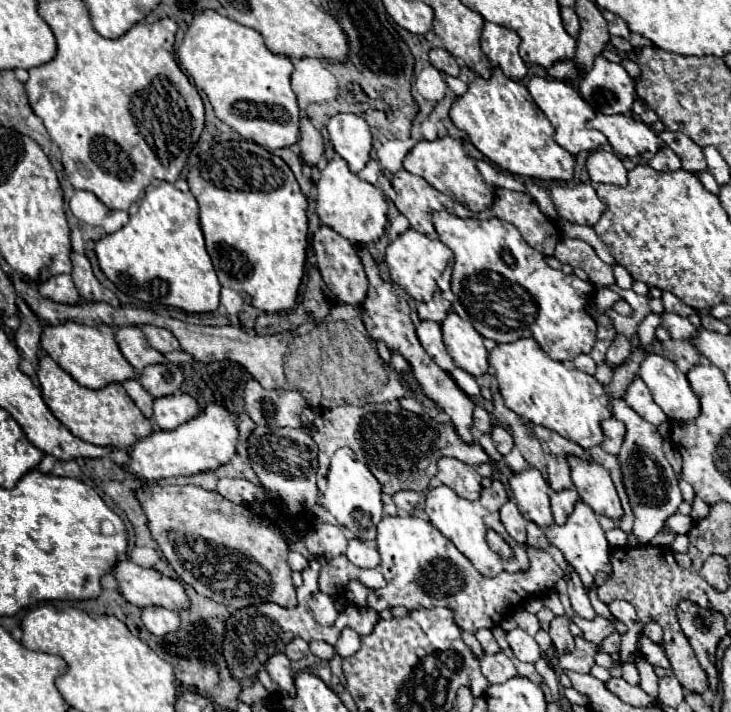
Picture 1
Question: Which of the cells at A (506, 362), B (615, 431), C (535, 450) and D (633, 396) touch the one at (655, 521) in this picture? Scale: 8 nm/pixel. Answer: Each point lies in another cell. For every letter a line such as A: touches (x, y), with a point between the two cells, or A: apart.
A: touches (611, 406)
B: touches (624, 434)
C: apart
D: touches (638, 413)

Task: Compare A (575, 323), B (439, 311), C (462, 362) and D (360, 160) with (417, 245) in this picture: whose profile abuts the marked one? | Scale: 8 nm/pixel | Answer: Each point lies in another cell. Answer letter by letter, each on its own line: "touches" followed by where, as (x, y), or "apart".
A: touches (453, 258)
B: touches (431, 299)
C: apart
D: apart

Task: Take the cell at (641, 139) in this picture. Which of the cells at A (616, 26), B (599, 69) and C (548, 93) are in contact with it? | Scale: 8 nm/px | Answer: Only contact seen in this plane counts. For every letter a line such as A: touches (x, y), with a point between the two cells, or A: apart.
A: apart
B: touches (613, 114)
C: touches (596, 129)

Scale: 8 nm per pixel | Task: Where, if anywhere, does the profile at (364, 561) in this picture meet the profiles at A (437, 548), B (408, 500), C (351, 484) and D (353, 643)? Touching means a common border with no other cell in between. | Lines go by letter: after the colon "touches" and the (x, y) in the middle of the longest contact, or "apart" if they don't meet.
A: touches (378, 553)
B: apart
C: touches (362, 539)
D: apart

